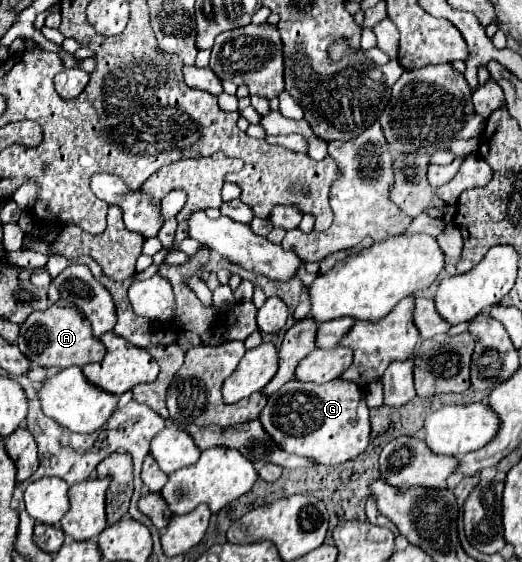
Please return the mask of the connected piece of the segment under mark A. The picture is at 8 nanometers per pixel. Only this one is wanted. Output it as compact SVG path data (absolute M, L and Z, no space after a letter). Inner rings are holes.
M55 302L43 312L33 312L21 324L17 336L19 350L37 366L43 368L67 368L67 366L85 366L91 362L99 362L105 356L103 344L93 338L91 326L83 318L83 314L69 304Z

